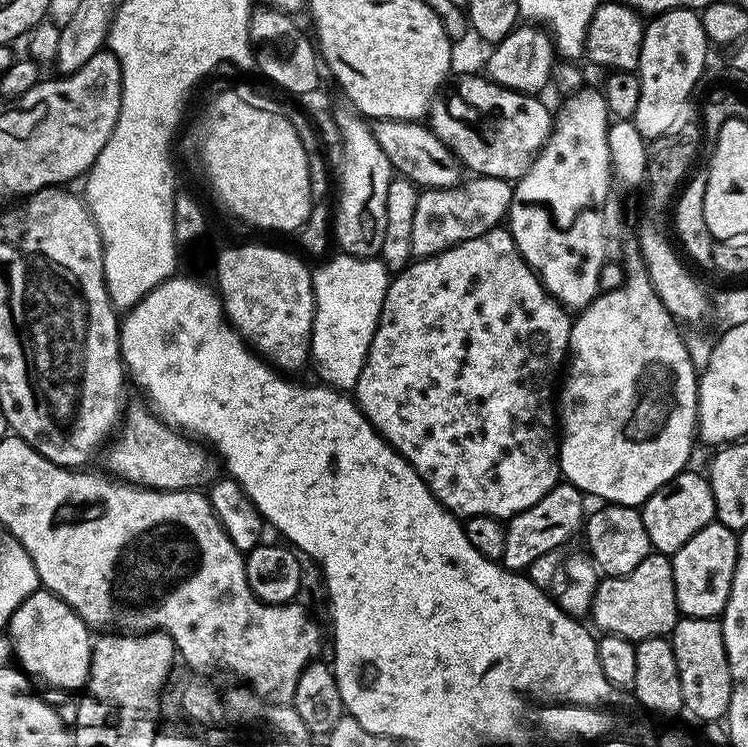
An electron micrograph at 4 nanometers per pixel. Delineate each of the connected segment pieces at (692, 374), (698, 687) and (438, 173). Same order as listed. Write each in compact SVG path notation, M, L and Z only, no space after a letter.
M625 235L624 254L622 257L624 267L624 280L617 289L609 292L600 292L596 299L591 300L587 306L579 309L578 315L572 321L572 333L568 343L568 355L566 357L566 371L562 376L562 387L558 392L558 428L562 435L559 437L560 445L560 475L569 484L573 484L585 497L597 496L600 502L609 504L621 504L627 508L640 508L654 490L658 490L666 482L673 480L679 472L689 467L688 459L692 456L692 443L698 440L698 373L690 362L690 354L687 353L685 337L680 334L677 321L666 310L666 306L658 298L654 286L648 277L648 271L644 265L644 258L640 253L640 242L635 235Z
M689 616L677 619L670 639L674 650L674 662L678 662L678 678L682 682L684 708L692 711L700 722L723 721L730 706L732 679L720 620Z
M410 120L369 121L371 133L386 153L393 171L423 189L451 188L463 181L464 167L456 155L432 132L429 125Z

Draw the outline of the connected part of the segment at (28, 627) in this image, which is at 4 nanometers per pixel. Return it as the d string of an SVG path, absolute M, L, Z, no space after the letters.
M39 590L30 594L14 610L13 616L8 618L6 635L12 641L12 654L15 663L23 668L24 673L35 681L37 685L45 684L46 687L53 688L56 692L76 694L88 683L94 643L93 633L88 625L82 622L80 615L69 604L62 602L62 598L58 598L54 593L47 590Z

